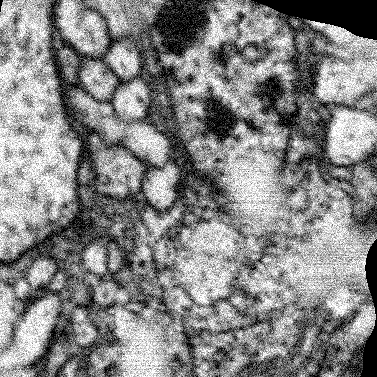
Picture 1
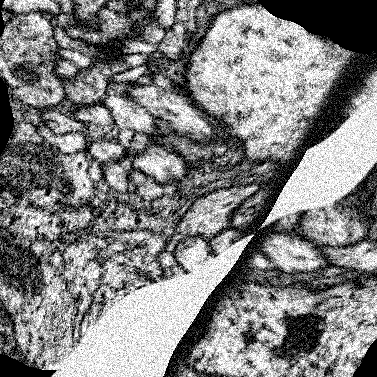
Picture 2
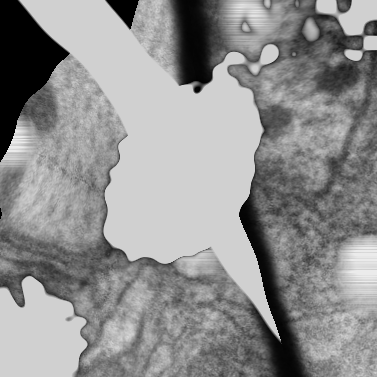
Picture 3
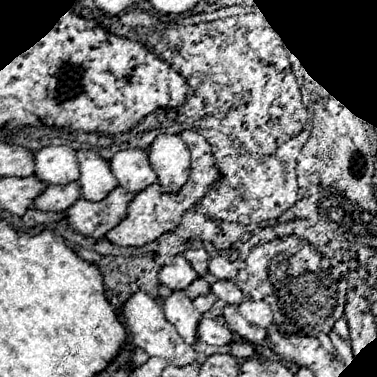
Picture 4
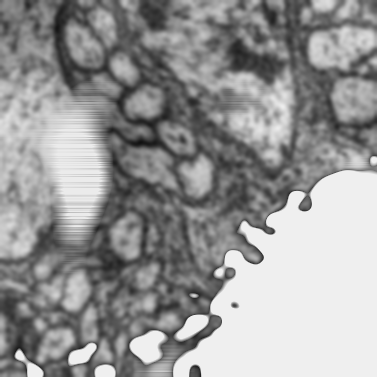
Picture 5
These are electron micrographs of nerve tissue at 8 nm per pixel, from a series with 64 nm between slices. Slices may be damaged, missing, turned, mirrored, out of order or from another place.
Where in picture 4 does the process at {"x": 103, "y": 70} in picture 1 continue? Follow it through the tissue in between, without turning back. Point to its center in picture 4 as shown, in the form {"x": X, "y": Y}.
{"x": 58, "y": 199}

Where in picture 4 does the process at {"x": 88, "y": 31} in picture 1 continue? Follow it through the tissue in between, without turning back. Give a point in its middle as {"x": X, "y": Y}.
{"x": 15, "y": 195}

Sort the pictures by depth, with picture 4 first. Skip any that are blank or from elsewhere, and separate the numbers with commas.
4, 2, 5, 3, 1

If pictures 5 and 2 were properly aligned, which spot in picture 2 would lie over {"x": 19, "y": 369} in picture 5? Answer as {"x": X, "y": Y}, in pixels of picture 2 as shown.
{"x": 39, "y": 31}

